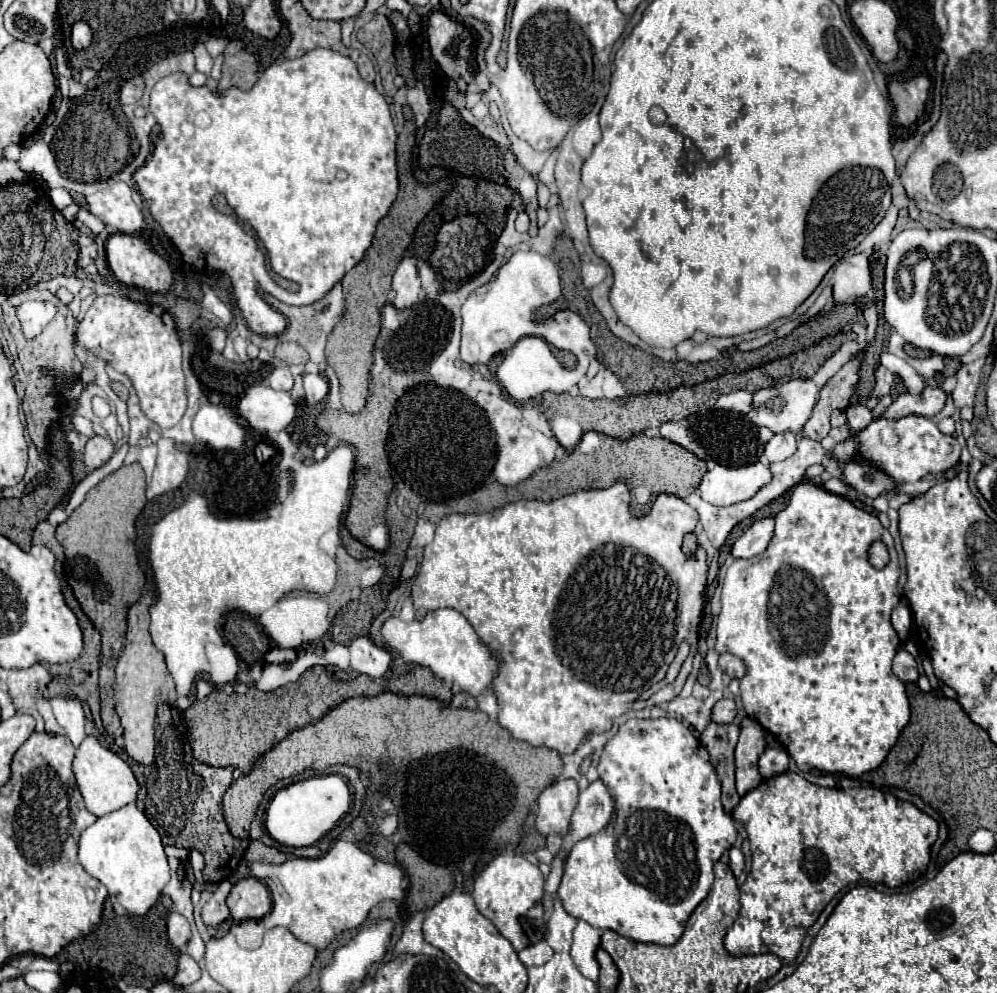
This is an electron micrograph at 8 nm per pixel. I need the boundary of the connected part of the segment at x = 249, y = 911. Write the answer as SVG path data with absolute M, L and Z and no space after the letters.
M254 876L236 882L226 898L226 904L234 920L260 920L272 910L266 884Z

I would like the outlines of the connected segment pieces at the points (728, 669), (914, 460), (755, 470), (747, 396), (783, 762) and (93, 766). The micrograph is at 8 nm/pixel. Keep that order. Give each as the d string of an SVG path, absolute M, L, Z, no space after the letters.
M722 654L720 656L720 666L730 678L738 678L738 680L744 678L746 672L748 672L748 666L734 654Z
M906 416L906 418L900 418L900 420L886 420L886 418L880 418L880 420L874 420L862 434L858 434L858 438L848 438L840 444L836 444L834 448L834 458L838 462L846 462L854 450L860 450L860 454L868 460L872 460L878 468L882 468L888 476L892 476L896 482L918 482L920 478L924 478L926 474L940 474L940 472L946 472L950 468L954 468L958 462L960 462L960 444L954 436L946 436L938 430L938 426L930 420L930 418L924 418L924 416Z
M762 455L756 464L742 468L714 466L708 470L698 486L700 496L714 506L730 506L752 498L762 486L770 484L770 462Z
M732 392L726 396L720 396L716 402L716 408L724 408L724 410L736 410L736 412L750 412L752 410L752 392Z
M774 746L774 748L766 748L764 754L758 760L758 770L762 778L772 778L778 774L784 774L788 770L788 754L782 746Z
M86 736L84 742L78 746L74 762L72 762L72 772L76 776L76 784L86 802L86 808L94 816L110 814L136 800L138 782L130 770L130 766L122 758L118 758L114 752L100 746L100 742L94 736Z

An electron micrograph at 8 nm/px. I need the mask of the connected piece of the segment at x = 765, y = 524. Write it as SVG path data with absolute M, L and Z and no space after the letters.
M774 518L754 522L732 546L734 558L754 558L762 554L774 534Z

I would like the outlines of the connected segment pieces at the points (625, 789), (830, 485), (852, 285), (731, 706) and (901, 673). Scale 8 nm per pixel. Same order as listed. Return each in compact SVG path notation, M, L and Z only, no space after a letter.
M632 718L628 720L624 726L620 726L618 734L604 746L604 752L600 756L600 764L598 764L598 772L600 778L604 780L604 784L608 786L610 794L616 798L616 820L600 830L594 836L588 836L580 842L576 842L570 850L570 854L566 856L564 862L564 874L560 880L560 888L558 888L558 898L564 906L564 910L584 922L590 922L590 926L600 928L600 930L614 930L616 934L634 940L634 942L652 942L652 944L674 944L686 926L686 920L690 918L690 914L694 912L694 908L706 898L706 894L710 894L710 886L714 884L715 875L712 872L714 862L732 848L732 844L736 842L736 826L734 820L724 812L722 802L720 802L720 778L716 774L716 768L710 762L710 754L708 750L696 740L696 736L676 718L648 718L648 720L638 720Z
M830 478L830 480L826 480L822 486L824 486L828 492L832 492L832 494L846 494L846 492L850 490L840 478Z
M852 254L844 256L834 266L832 278L832 296L834 302L848 302L864 296L872 288L870 266L866 254Z
M724 698L720 702L716 702L716 706L712 708L712 716L710 716L714 722L720 722L720 724L730 724L734 718L736 718L736 704L732 698Z
M898 650L894 656L894 664L892 664L894 674L902 680L902 682L916 682L918 680L918 668L916 668L916 660L910 652L906 650Z

